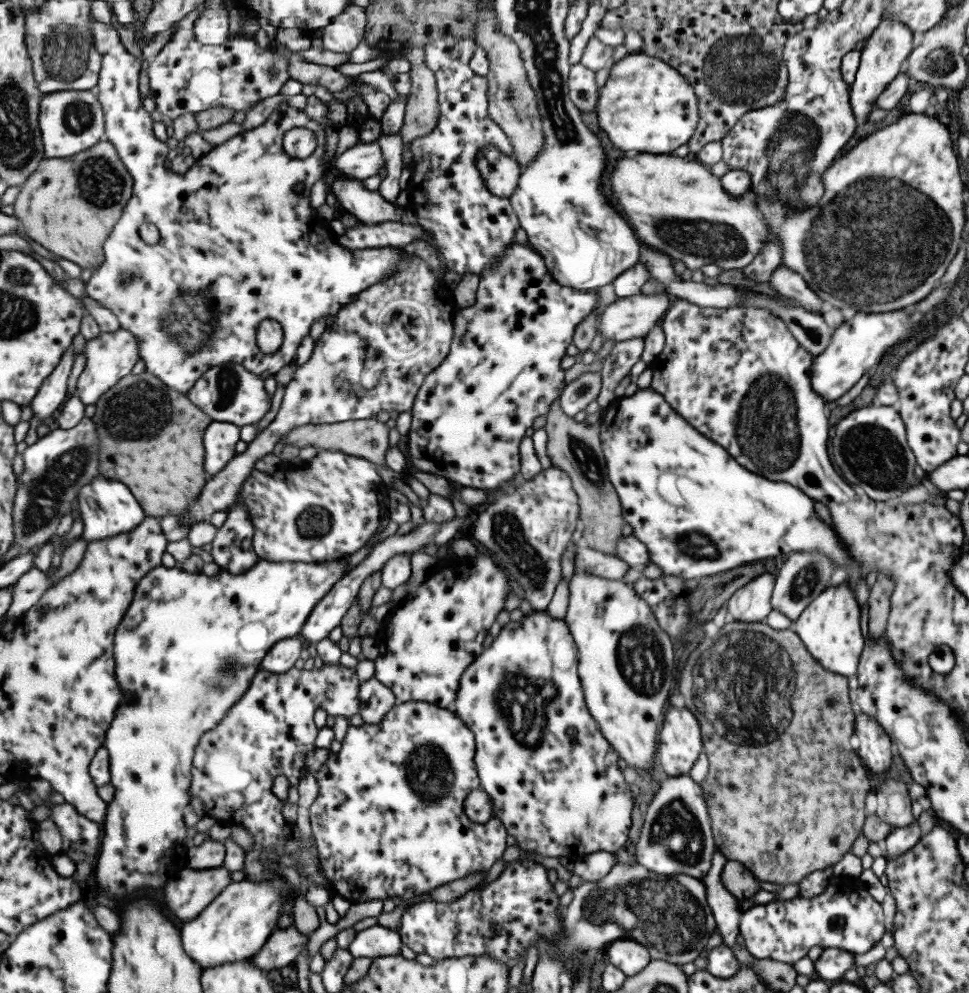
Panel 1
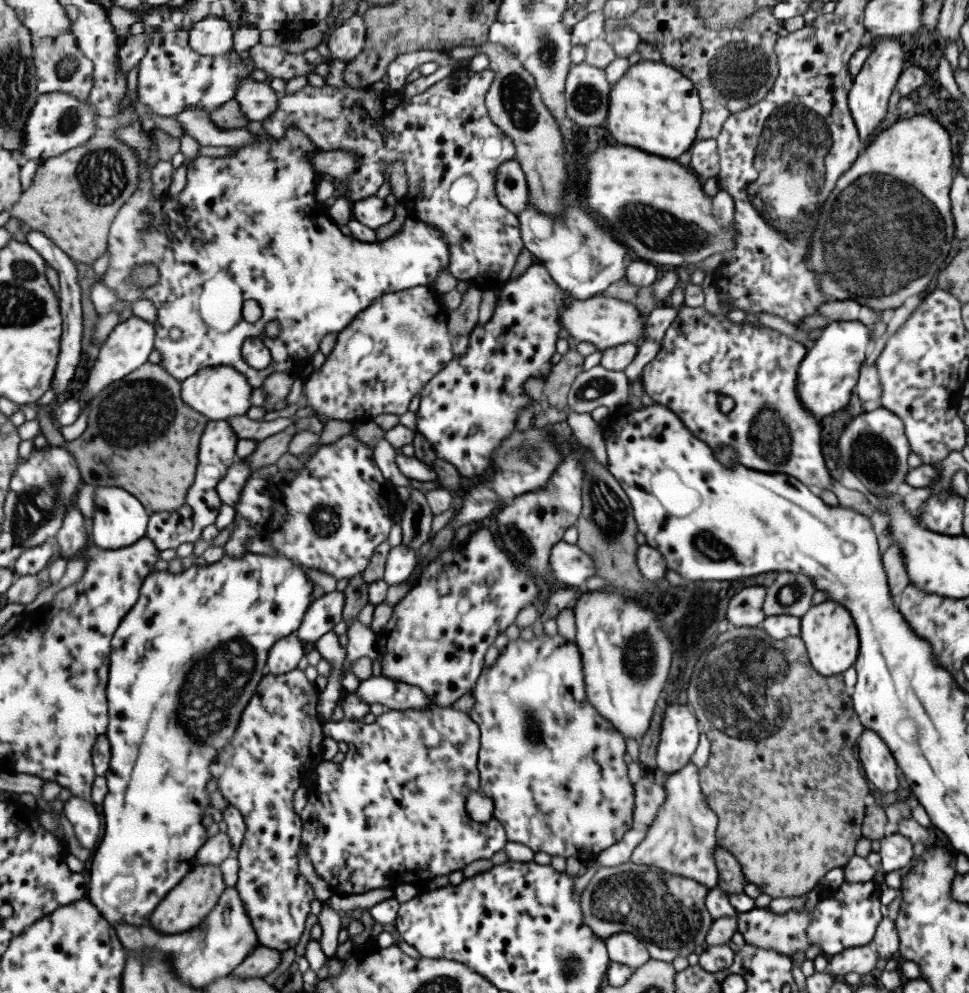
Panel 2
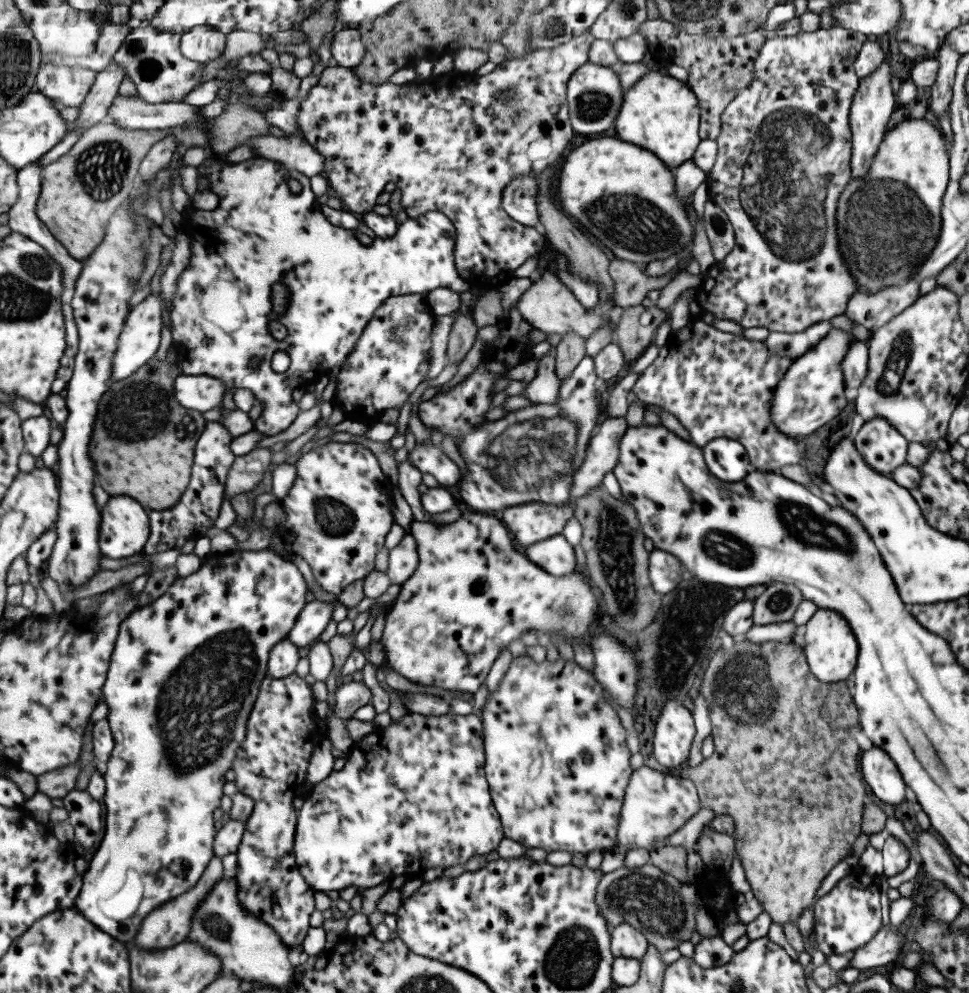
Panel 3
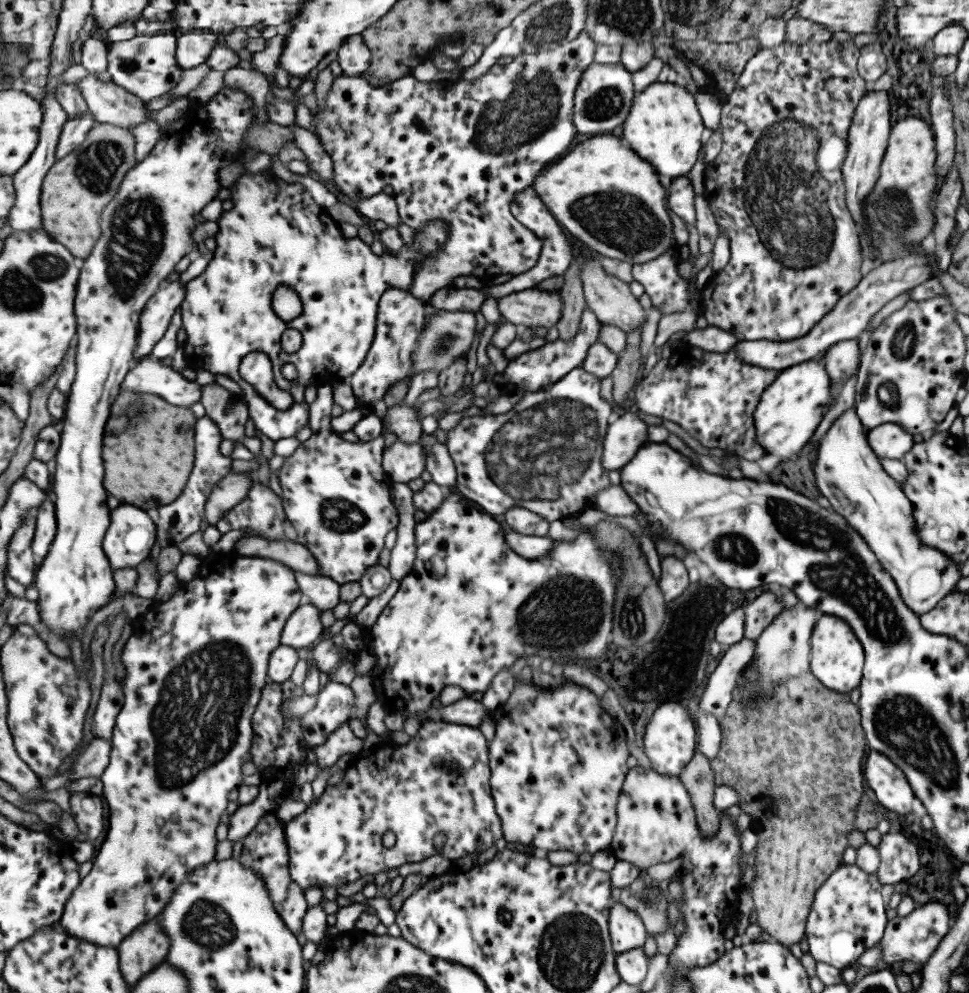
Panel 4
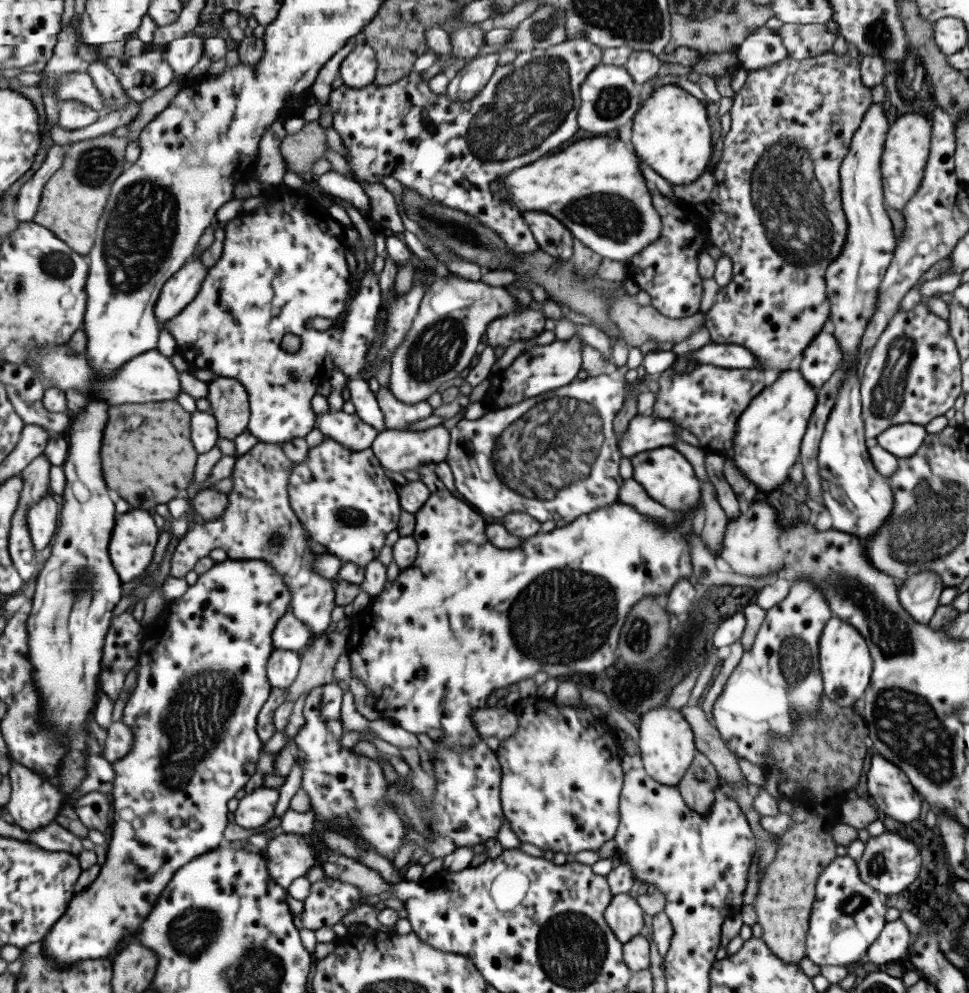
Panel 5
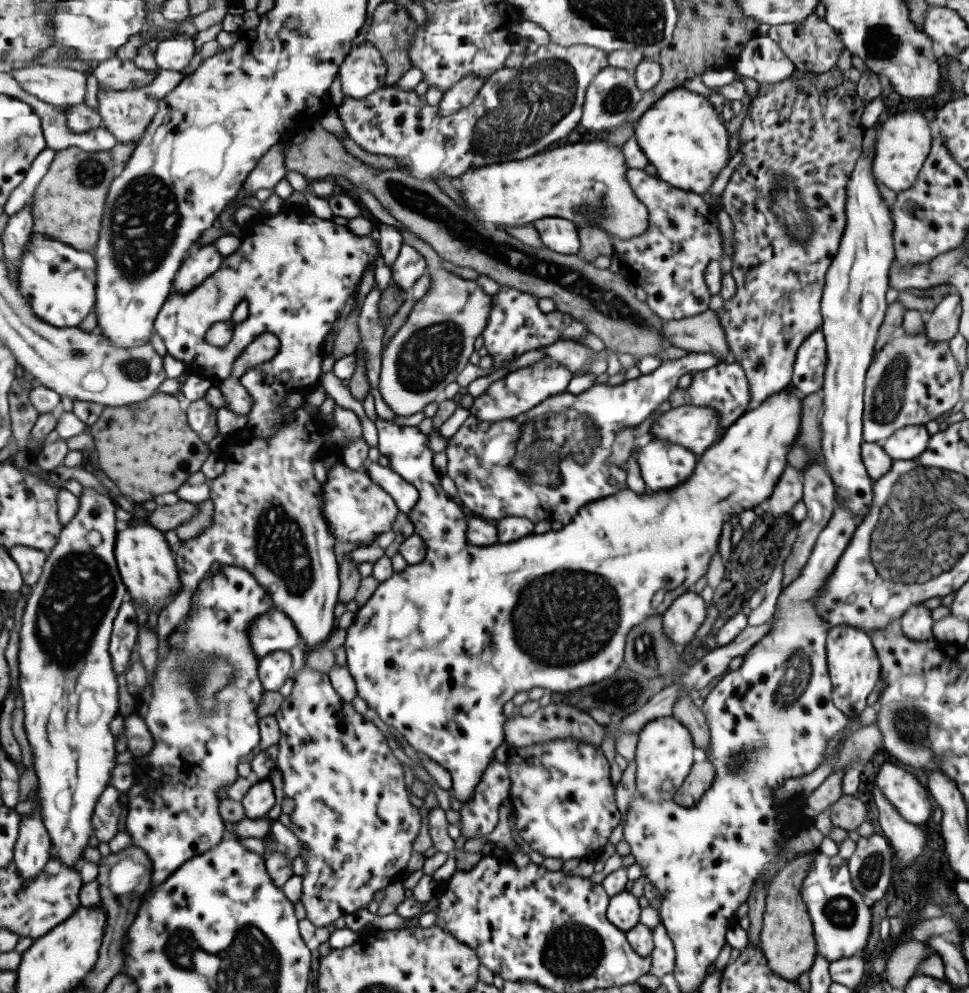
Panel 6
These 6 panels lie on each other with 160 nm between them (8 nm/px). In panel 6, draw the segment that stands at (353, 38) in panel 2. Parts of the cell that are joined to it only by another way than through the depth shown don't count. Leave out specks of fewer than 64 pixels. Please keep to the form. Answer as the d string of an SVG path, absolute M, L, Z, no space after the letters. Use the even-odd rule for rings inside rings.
M371 44L352 47L338 66L339 79L344 96L354 99L374 93L384 84L387 69L383 57Z

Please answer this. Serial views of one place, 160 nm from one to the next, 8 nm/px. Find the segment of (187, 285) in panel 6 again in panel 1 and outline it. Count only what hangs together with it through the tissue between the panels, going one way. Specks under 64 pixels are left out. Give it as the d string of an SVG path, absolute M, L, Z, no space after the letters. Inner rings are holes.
M119 328L117 331L101 333L99 337L86 343L84 350L86 363L77 380L75 394L82 399L85 405L96 405L96 402L112 386L131 374L141 355L141 342L130 330Z

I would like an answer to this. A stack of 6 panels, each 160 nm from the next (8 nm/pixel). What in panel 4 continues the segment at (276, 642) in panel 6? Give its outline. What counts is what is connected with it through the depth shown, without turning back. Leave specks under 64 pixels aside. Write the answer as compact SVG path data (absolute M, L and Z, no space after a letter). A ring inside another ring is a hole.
M308 603L291 612L281 630L279 644L298 651L312 647L325 634L326 630L319 622L319 610Z

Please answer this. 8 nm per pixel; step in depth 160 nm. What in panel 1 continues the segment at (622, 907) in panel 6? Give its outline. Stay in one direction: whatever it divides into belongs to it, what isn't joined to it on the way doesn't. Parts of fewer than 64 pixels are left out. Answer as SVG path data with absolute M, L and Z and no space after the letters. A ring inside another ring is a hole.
M615 940L606 947L605 962L616 966L626 977L637 974L649 961L648 950L632 940Z

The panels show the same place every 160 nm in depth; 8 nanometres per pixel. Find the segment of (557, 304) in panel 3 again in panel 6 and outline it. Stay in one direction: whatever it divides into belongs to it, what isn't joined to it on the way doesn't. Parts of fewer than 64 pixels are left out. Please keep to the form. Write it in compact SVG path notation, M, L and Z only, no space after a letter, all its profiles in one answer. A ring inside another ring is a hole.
M398 229L398 231L403 238L402 244L412 246L423 257L431 282L426 293L415 301L403 325L397 329L395 335L391 337L383 349L383 353L380 355L377 390L393 414L411 416L422 412L423 408L430 402L440 399L443 388L449 382L455 381L457 374L467 364L469 355L473 352L473 342L485 328L491 308L491 296L487 295L476 281L464 280L447 272L447 270L443 270L440 256L432 249L432 246L423 242L407 229Z

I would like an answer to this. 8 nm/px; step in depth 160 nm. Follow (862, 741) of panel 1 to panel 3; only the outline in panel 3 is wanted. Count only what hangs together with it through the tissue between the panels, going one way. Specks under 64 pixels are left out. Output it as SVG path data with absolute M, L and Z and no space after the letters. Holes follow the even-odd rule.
M872 745L869 750L861 752L859 762L860 773L870 787L870 792L887 804L896 805L903 802L906 784L895 763L883 750Z

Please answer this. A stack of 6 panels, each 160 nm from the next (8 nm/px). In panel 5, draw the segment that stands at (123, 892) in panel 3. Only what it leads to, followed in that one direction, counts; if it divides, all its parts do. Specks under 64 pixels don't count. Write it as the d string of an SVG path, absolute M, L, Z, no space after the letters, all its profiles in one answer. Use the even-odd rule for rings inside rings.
M226 558L224 561L215 562L207 571L197 575L195 583L187 585L185 594L178 599L165 603L165 608L161 611L160 617L145 627L146 632L138 660L139 666L137 666L139 684L129 697L124 699L118 712L118 716L133 731L135 746L133 746L132 752L127 754L127 757L113 763L115 782L110 794L113 800L113 838L111 838L111 844L109 844L109 856L107 856L107 862L102 866L102 871L95 882L89 888L75 894L73 901L70 902L69 909L59 919L58 924L50 930L41 945L43 952L50 959L53 959L60 966L60 969L70 969L81 961L106 958L126 936L135 938L142 927L142 923L150 917L155 905L158 904L159 898L166 891L165 886L170 885L170 880L173 880L178 870L182 869L187 862L193 861L195 857L209 853L213 846L217 846L221 842L221 832L227 824L227 816L225 816L227 814L227 808L225 808L227 800L233 798L235 792L250 780L249 776L257 772L257 754L261 751L262 743L257 739L256 716L261 705L267 700L270 691L265 666L268 655L273 650L271 631L273 631L275 623L283 616L283 612L290 607L290 600L290 590L282 581L280 574L276 573L276 570L272 569L268 562Z

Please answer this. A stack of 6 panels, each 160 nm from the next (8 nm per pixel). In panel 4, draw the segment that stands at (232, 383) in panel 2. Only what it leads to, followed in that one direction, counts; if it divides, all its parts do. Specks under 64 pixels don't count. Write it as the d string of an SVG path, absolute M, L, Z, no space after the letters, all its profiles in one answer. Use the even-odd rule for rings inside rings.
M152 355L135 364L122 384L136 393L158 394L174 406L191 407L201 397L202 386L189 381L173 367L161 364Z

